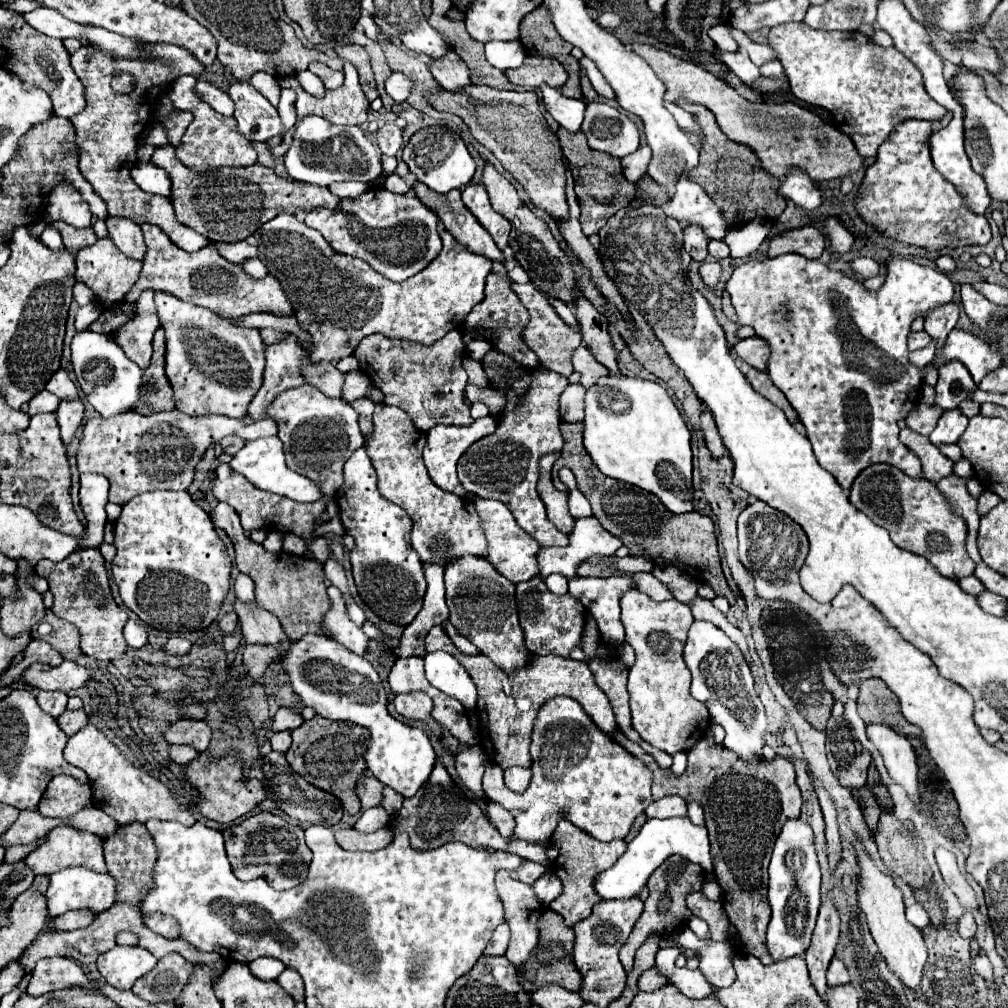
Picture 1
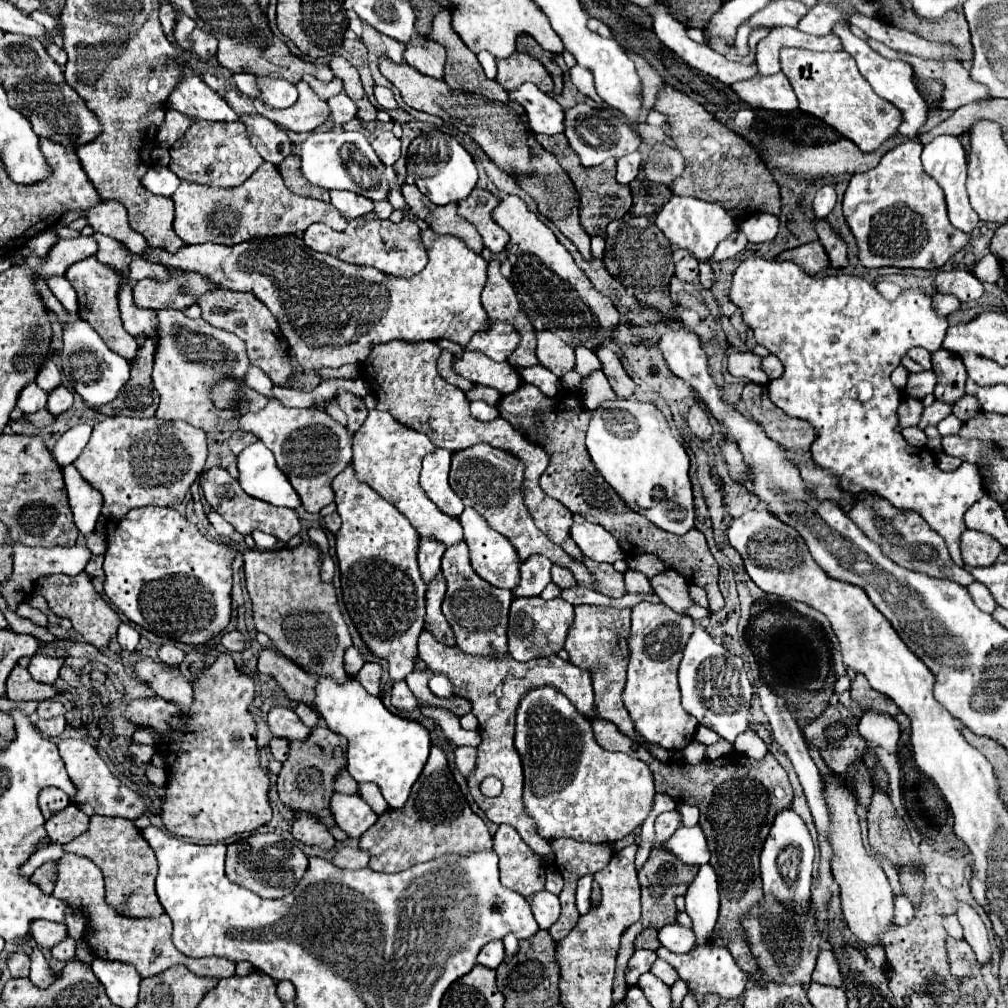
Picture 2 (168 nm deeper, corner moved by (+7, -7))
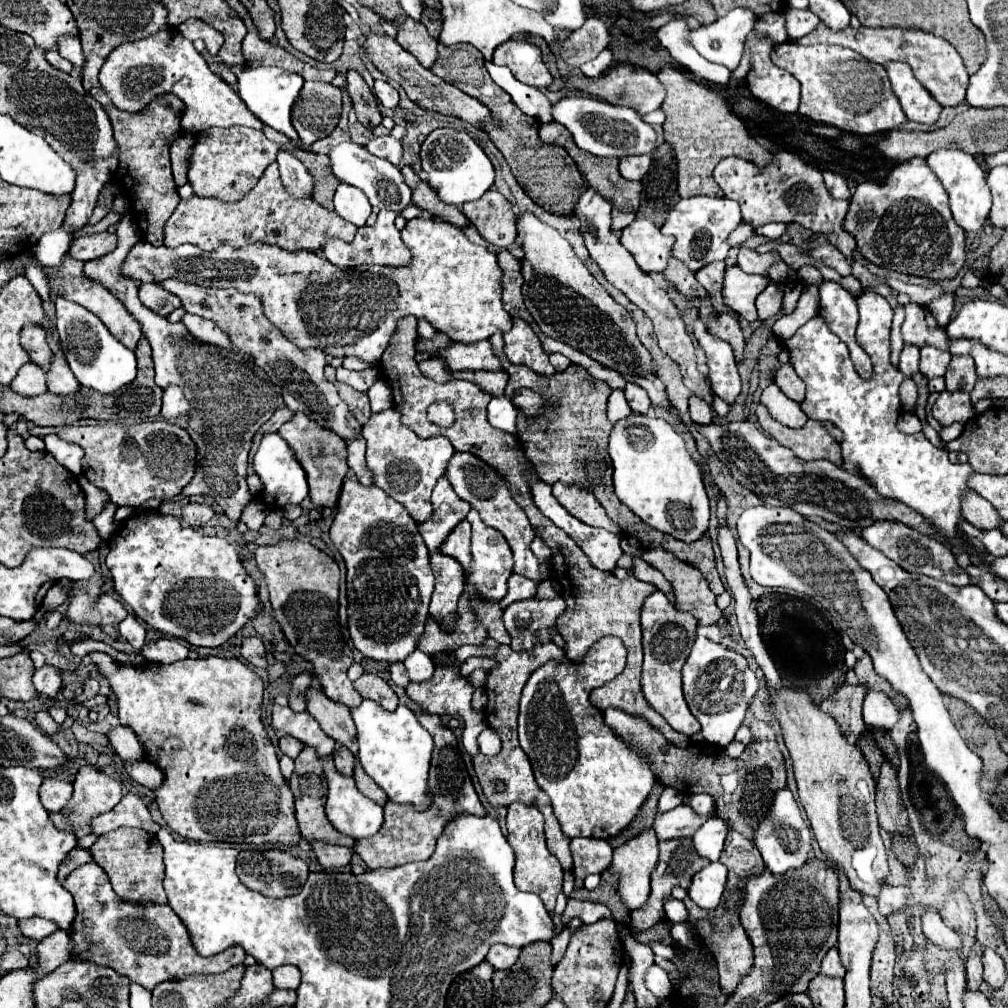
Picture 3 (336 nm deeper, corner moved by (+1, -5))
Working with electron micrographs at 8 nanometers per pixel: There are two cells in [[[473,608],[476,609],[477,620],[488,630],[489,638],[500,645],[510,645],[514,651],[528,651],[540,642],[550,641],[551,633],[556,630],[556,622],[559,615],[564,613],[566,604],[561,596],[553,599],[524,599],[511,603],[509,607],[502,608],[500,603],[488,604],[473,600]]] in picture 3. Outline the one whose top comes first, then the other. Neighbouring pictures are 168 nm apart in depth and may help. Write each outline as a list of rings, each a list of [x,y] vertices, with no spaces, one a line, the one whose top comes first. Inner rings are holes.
[[[533,596],[532,599],[517,601],[504,608],[502,621],[510,636],[511,649],[519,652],[528,651],[540,642],[550,641],[552,631],[556,630],[557,618],[564,613],[565,608],[566,604],[561,596],[542,600]]]
[[[473,600],[473,608],[476,609],[477,620],[488,630],[489,638],[500,645],[510,645],[510,636],[502,621],[504,608],[500,603]]]

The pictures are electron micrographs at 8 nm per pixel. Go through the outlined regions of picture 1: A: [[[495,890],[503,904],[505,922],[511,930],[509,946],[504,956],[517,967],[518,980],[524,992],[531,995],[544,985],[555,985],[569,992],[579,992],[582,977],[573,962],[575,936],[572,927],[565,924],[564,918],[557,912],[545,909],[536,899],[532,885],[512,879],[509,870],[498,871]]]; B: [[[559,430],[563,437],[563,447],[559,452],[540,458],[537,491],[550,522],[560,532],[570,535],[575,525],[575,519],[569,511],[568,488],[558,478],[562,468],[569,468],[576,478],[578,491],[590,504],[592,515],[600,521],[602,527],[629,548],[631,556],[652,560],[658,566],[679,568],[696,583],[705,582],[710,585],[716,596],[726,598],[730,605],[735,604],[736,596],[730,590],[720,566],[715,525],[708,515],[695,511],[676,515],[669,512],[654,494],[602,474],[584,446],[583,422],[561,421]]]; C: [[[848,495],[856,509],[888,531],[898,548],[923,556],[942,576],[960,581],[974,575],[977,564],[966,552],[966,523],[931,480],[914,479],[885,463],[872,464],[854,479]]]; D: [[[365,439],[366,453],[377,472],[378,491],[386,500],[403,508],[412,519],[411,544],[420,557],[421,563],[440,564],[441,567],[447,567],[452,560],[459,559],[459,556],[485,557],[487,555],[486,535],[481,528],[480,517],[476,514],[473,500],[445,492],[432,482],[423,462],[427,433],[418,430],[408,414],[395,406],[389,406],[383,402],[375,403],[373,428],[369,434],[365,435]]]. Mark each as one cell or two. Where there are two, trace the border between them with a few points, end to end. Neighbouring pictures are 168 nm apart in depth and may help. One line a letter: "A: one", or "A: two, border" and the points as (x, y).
A: two, border (544, 908), (536, 923), (538, 935), (535, 946), (528, 959), (521, 967), (517, 967)
B: two, border (561, 451), (552, 465), (550, 476), (553, 485), (567, 493)
C: one
D: one

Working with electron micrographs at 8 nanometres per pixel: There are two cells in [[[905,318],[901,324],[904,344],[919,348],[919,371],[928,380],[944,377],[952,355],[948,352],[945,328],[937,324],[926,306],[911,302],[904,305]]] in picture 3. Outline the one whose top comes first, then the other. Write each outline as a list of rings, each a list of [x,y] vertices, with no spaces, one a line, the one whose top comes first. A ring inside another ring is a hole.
[[[911,302],[904,305],[905,318],[901,324],[904,344],[933,345],[941,350],[948,350],[948,337],[945,328],[937,324],[935,317],[926,306]]]
[[[922,345],[919,348],[919,371],[928,380],[944,377],[952,355],[948,350],[941,350],[933,345]]]

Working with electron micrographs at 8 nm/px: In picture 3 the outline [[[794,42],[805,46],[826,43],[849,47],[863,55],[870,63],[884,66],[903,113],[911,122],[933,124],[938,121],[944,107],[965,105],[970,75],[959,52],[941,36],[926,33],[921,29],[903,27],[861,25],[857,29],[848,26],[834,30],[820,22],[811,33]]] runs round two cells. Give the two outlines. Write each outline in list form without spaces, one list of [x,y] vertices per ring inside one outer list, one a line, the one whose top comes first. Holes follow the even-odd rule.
[[[820,22],[816,29],[804,35],[802,39],[795,40],[795,44],[805,46],[826,43],[849,47],[863,55],[870,63],[886,66],[892,62],[902,62],[911,67],[913,75],[921,85],[935,97],[942,107],[963,106],[966,102],[966,90],[970,82],[970,75],[959,52],[938,35],[926,33],[921,29],[903,27],[869,27],[861,25],[857,29],[848,26],[841,30],[830,29]]]
[[[892,62],[884,66],[884,69],[907,120],[922,124],[933,124],[938,121],[944,107],[921,85],[921,82],[917,81],[909,65]]]

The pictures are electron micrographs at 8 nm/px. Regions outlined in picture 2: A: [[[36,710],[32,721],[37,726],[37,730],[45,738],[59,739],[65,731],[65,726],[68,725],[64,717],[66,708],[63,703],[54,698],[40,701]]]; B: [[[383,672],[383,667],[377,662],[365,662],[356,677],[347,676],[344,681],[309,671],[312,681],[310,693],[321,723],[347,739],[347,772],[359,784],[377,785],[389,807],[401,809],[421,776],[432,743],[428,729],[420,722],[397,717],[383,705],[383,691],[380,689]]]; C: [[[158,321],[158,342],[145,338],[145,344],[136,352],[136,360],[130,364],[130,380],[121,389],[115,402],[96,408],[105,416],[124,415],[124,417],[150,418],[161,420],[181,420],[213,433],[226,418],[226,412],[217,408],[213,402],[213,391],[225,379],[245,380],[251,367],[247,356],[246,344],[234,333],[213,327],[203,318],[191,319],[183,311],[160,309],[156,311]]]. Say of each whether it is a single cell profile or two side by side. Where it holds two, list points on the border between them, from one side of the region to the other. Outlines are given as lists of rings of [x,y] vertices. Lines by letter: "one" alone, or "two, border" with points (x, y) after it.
A: two, border (63, 715), (60, 714), (50, 718), (33, 717)
B: two, border (355, 678), (367, 691), (380, 697)
C: two, border (156, 342), (151, 372), (152, 383), (159, 398), (155, 412), (156, 416)

